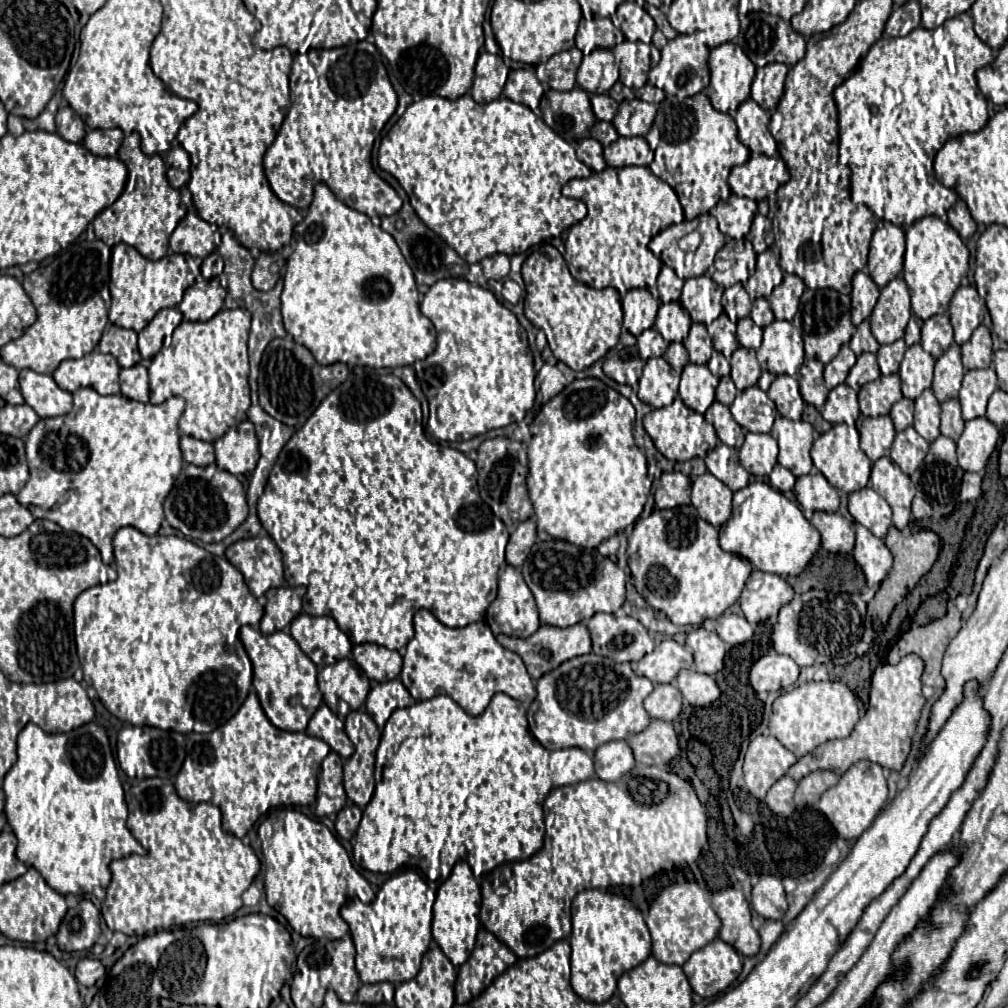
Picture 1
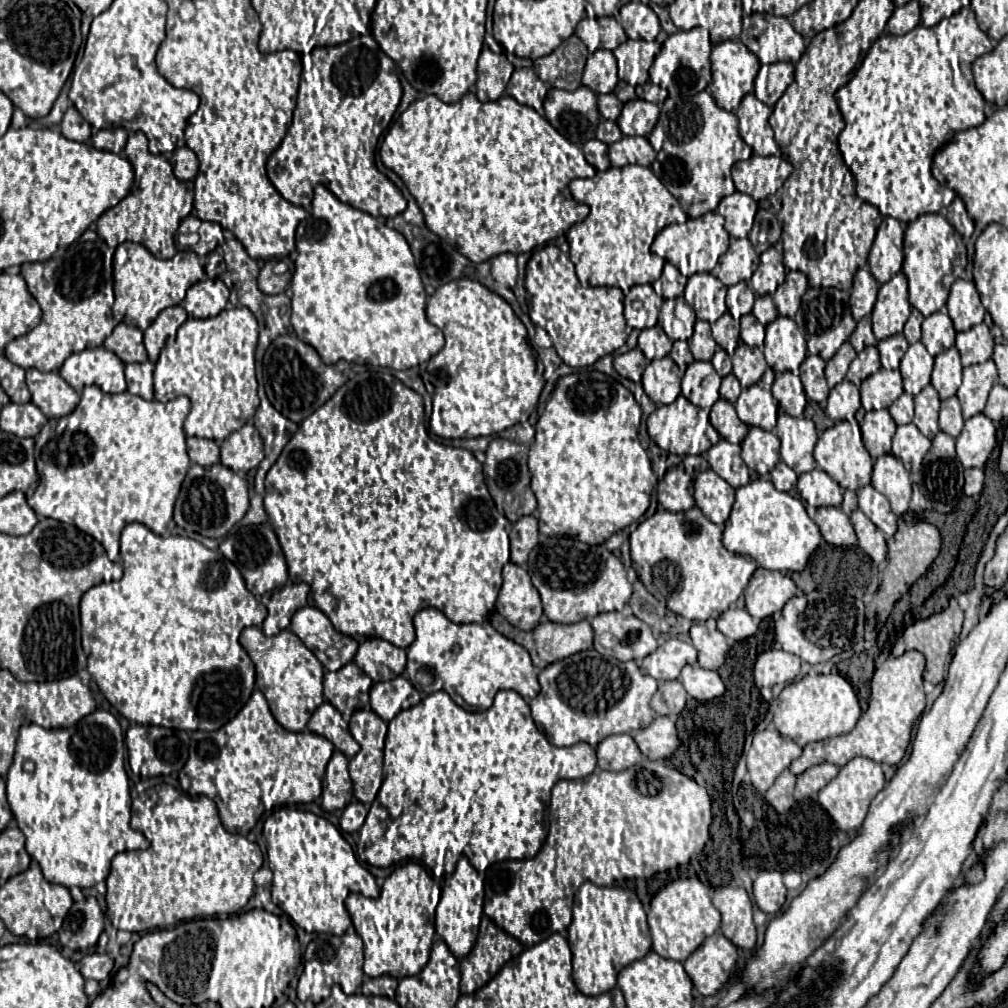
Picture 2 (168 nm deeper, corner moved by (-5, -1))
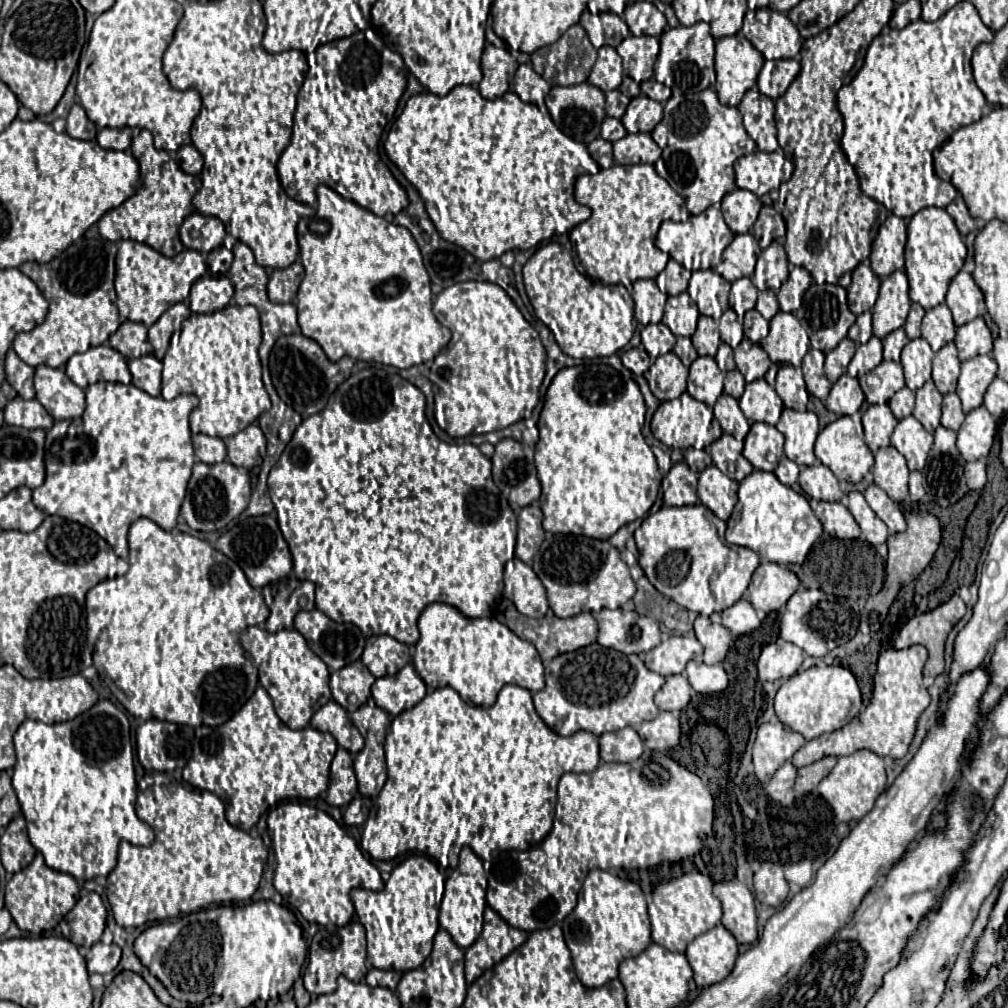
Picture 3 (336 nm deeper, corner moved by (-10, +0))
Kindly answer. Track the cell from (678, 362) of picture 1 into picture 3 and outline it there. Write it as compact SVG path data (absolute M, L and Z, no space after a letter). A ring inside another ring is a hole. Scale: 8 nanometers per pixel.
M678 337L678 343L676 343L676 347L674 347L674 353L682 359L682 363L684 363L686 367L688 367L688 365L698 357L696 349L692 347L690 337Z

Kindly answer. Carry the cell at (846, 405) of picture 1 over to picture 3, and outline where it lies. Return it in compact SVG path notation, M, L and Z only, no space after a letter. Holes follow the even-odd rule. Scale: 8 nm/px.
M842 375L834 385L832 391L826 399L826 409L830 409L832 413L836 413L837 419L840 417L850 417L854 421L856 433L864 439L864 431L862 426L862 413L860 409L864 403L864 393L858 385L858 379L850 377L850 375Z

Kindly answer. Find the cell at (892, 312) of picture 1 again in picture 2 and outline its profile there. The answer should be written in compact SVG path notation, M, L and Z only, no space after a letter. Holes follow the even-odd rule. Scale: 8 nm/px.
M897 272L889 282L881 284L877 302L873 308L873 334L877 340L889 338L903 332L903 324L911 314L907 278L903 272Z

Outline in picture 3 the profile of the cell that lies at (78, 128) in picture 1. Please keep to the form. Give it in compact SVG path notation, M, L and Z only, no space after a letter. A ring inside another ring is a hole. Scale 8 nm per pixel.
M76 103L70 109L70 115L66 117L66 133L74 139L84 139L84 141L92 141L98 135L98 127L86 117L84 109L80 103Z

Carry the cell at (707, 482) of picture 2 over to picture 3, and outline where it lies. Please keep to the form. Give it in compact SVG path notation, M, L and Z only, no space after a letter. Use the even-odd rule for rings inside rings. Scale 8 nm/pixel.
M716 465L706 467L698 477L698 497L700 501L722 521L728 521L732 509L738 501L738 483L726 477Z

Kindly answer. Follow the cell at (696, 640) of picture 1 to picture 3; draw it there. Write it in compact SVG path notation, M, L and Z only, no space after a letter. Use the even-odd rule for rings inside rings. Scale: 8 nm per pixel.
M698 617L694 621L694 631L704 647L704 663L714 665L724 661L732 641L730 631L718 623L712 623L708 617Z

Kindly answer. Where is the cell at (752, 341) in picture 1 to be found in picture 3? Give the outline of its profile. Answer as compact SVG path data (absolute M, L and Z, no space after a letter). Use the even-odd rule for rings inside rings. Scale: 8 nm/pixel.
M756 309L744 315L744 335L754 343L760 343L768 335L768 321Z

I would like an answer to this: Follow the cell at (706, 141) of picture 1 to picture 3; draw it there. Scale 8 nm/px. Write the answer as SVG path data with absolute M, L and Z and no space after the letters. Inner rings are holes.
M714 89L688 95L670 117L672 131L662 153L664 169L658 169L658 175L664 177L670 187L684 197L690 215L698 215L710 205L720 203L726 193L736 189L732 165L738 157L754 153L756 143L746 133L740 111L736 107L722 105Z

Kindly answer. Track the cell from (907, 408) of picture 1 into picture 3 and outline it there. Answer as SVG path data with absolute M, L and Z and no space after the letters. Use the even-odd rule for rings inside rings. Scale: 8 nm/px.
M904 387L902 391L898 391L890 399L890 409L892 409L892 413L894 413L896 419L910 417L912 411L914 411L914 391L910 391L908 387Z

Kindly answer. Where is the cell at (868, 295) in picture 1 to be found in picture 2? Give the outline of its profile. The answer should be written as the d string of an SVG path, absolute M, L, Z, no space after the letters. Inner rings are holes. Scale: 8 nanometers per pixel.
M867 268L857 270L853 278L853 292L849 298L851 314L855 320L861 320L863 316L871 314L873 304L877 300L877 292L879 292L879 282L871 276L871 272Z

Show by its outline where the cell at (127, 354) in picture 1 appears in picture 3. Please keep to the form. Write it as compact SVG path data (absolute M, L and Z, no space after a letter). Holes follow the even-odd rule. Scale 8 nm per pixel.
M124 321L118 331L108 339L108 343L120 351L126 359L136 359L142 357L146 353L150 353L150 345L148 345L148 327L144 327L142 323L134 323L134 321Z

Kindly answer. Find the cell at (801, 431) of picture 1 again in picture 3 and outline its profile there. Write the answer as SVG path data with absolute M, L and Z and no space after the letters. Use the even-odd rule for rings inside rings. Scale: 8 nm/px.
M784 409L776 429L786 437L784 453L790 461L800 467L810 467L816 463L814 457L814 441L818 437L818 417L810 411L792 411Z

